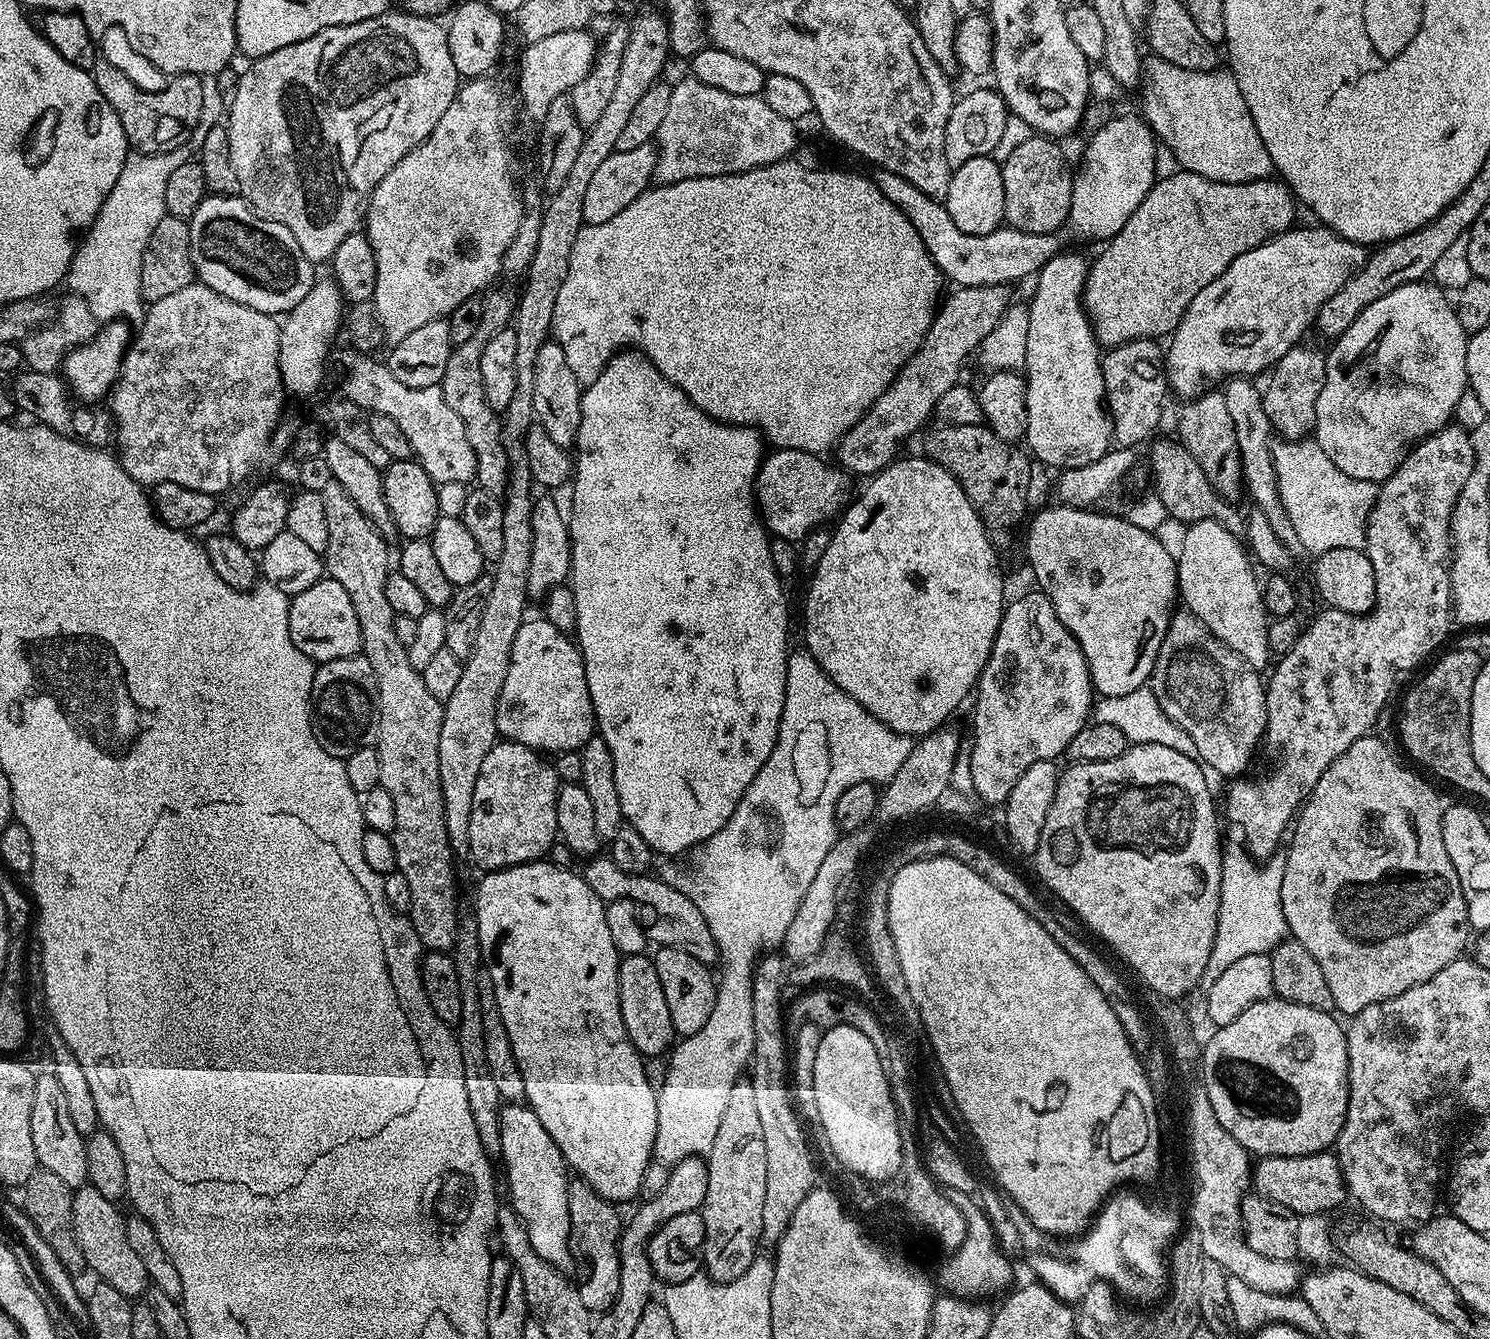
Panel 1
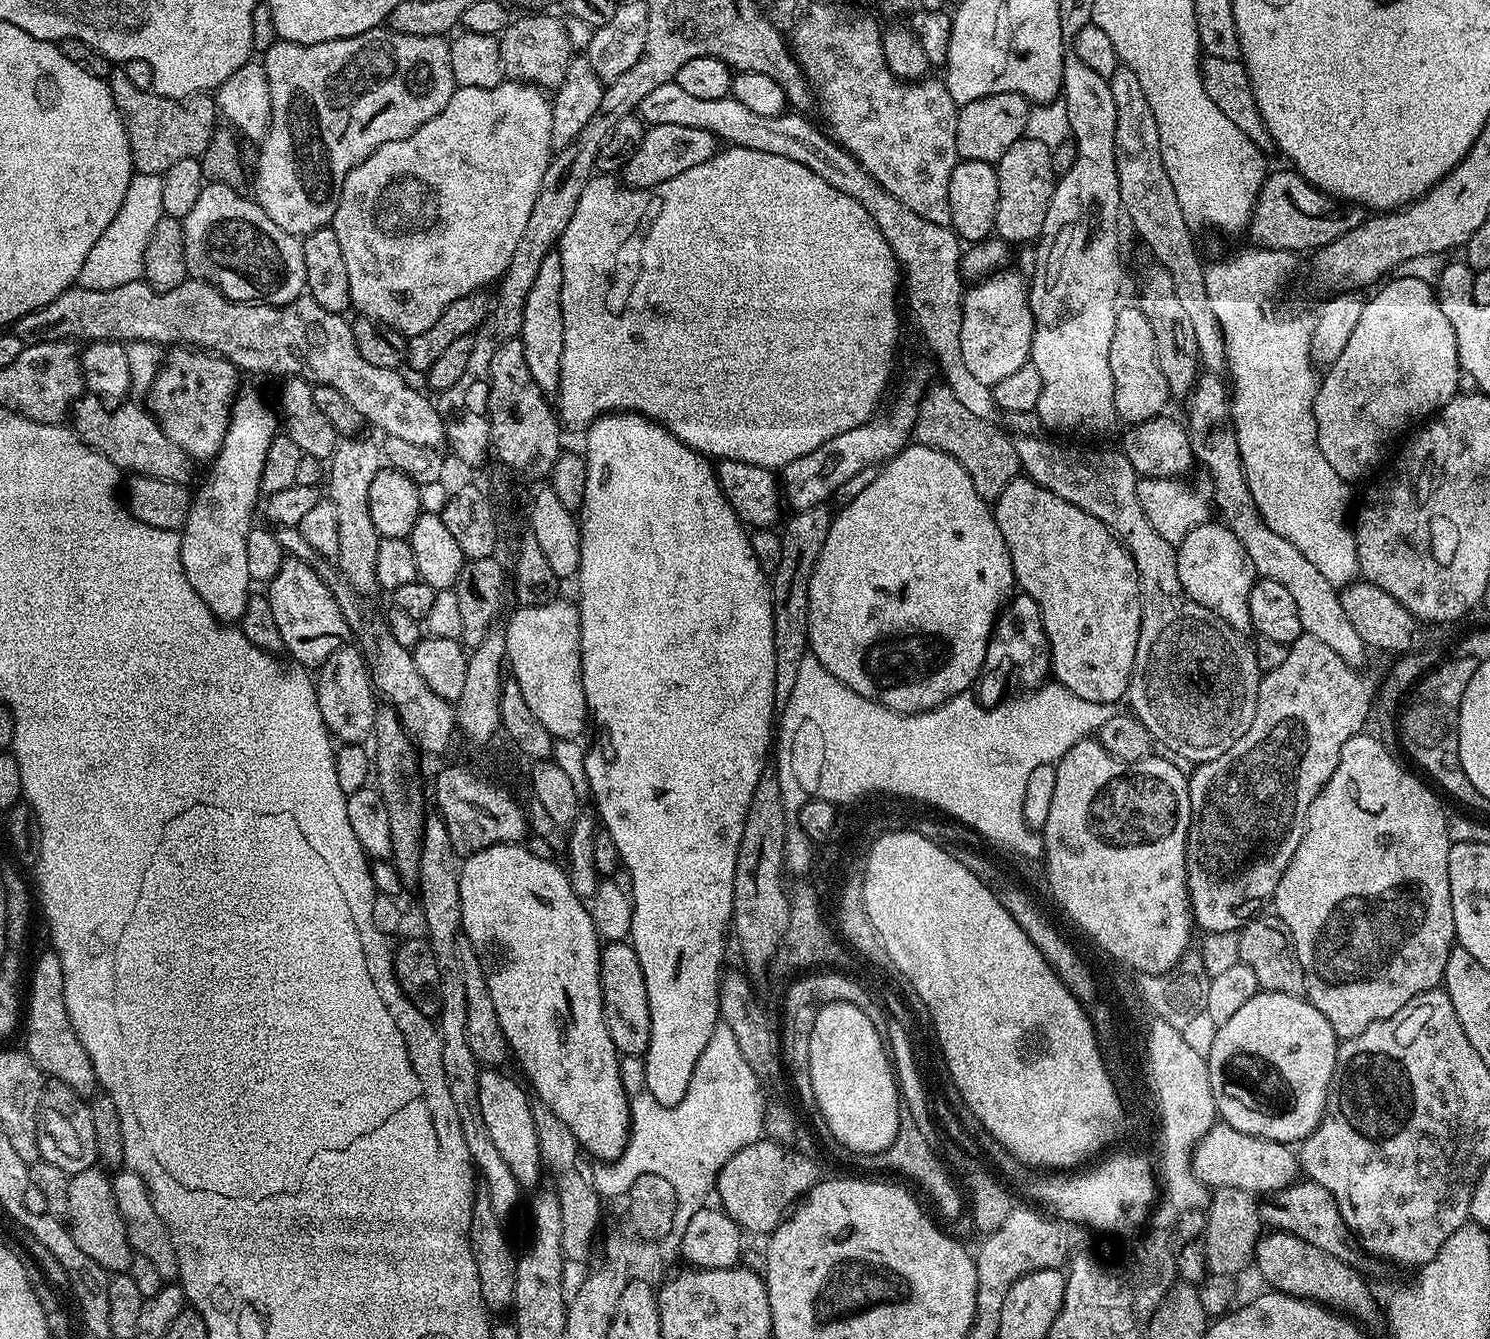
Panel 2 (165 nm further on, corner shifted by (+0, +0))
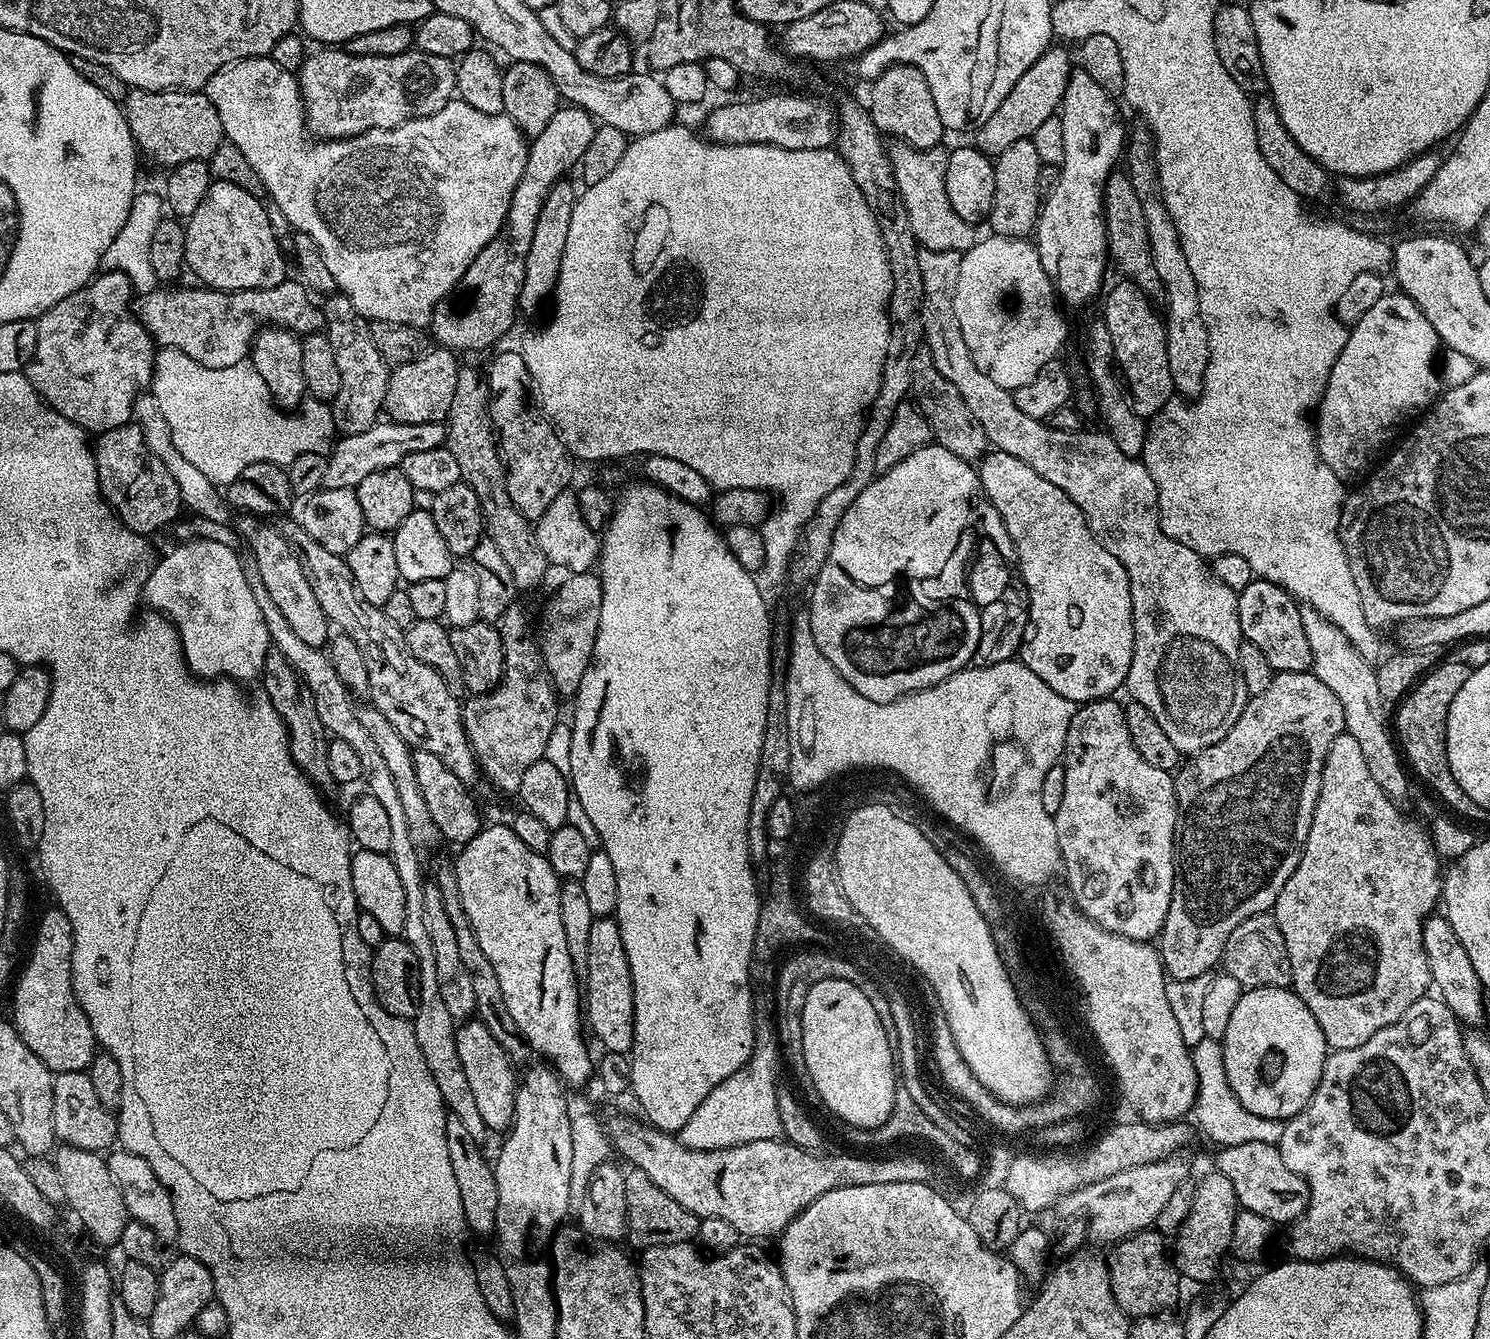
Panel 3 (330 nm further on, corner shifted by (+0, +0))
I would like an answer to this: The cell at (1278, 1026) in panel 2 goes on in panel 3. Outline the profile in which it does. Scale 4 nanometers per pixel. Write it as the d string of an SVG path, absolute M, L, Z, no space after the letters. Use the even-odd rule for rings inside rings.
M1291 987L1287 988L1249 988L1241 991L1238 998L1238 1006L1234 1006L1234 1014L1230 1014L1230 1022L1226 1026L1226 1034L1223 1038L1224 1046L1224 1065L1226 1066L1226 1078L1228 1079L1228 1092L1233 1096L1235 1103L1246 1106L1246 1110L1250 1110L1250 1114L1256 1114L1258 1118L1266 1118L1267 1120L1278 1120L1287 1122L1293 1116L1297 1116L1300 1111L1312 1101L1312 1095L1316 1093L1318 1082L1322 1078L1322 1070L1324 1063L1328 1061L1330 1049L1326 1038L1322 1034L1322 1026L1318 1026L1318 1022L1314 1018L1314 1014L1310 1014L1310 1010L1306 1006L1306 1002L1302 1002L1302 998L1297 996Z

